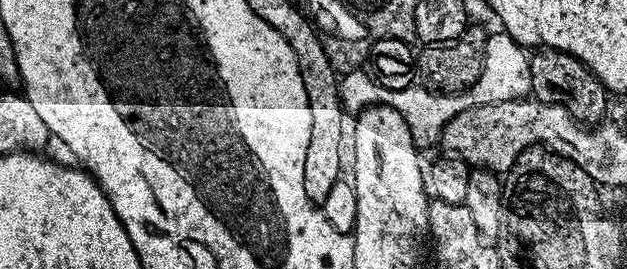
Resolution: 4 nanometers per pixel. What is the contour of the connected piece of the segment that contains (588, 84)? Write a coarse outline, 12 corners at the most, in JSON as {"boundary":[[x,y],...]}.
{"boundary":[[531,52],[530,95],[582,125],[605,122],[610,92],[581,59]]}

